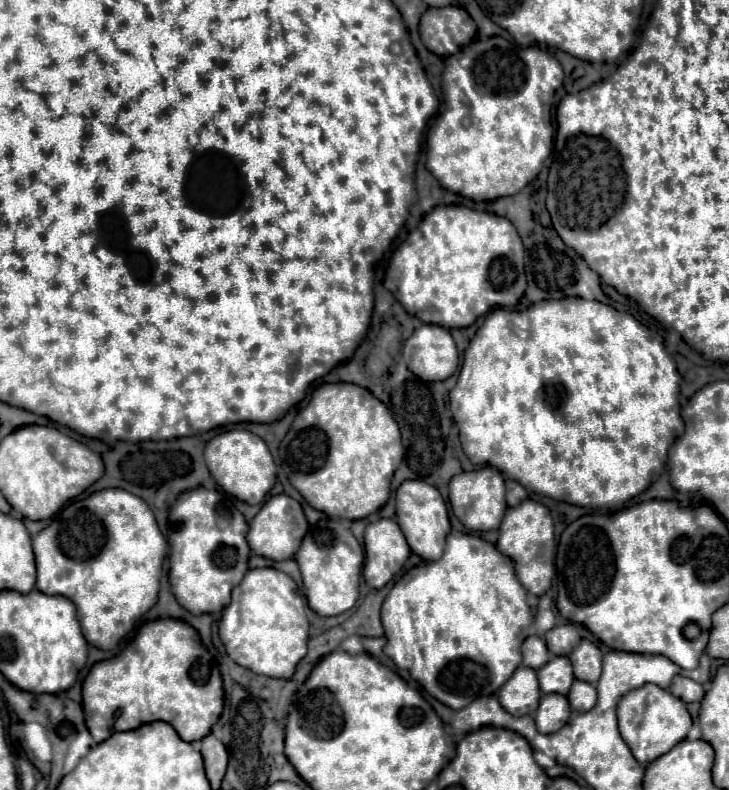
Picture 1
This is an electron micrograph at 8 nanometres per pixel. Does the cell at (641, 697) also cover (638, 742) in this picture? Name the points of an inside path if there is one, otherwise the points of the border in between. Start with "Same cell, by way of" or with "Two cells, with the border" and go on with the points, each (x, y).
Same cell, by way of (624, 713), (625, 726)

